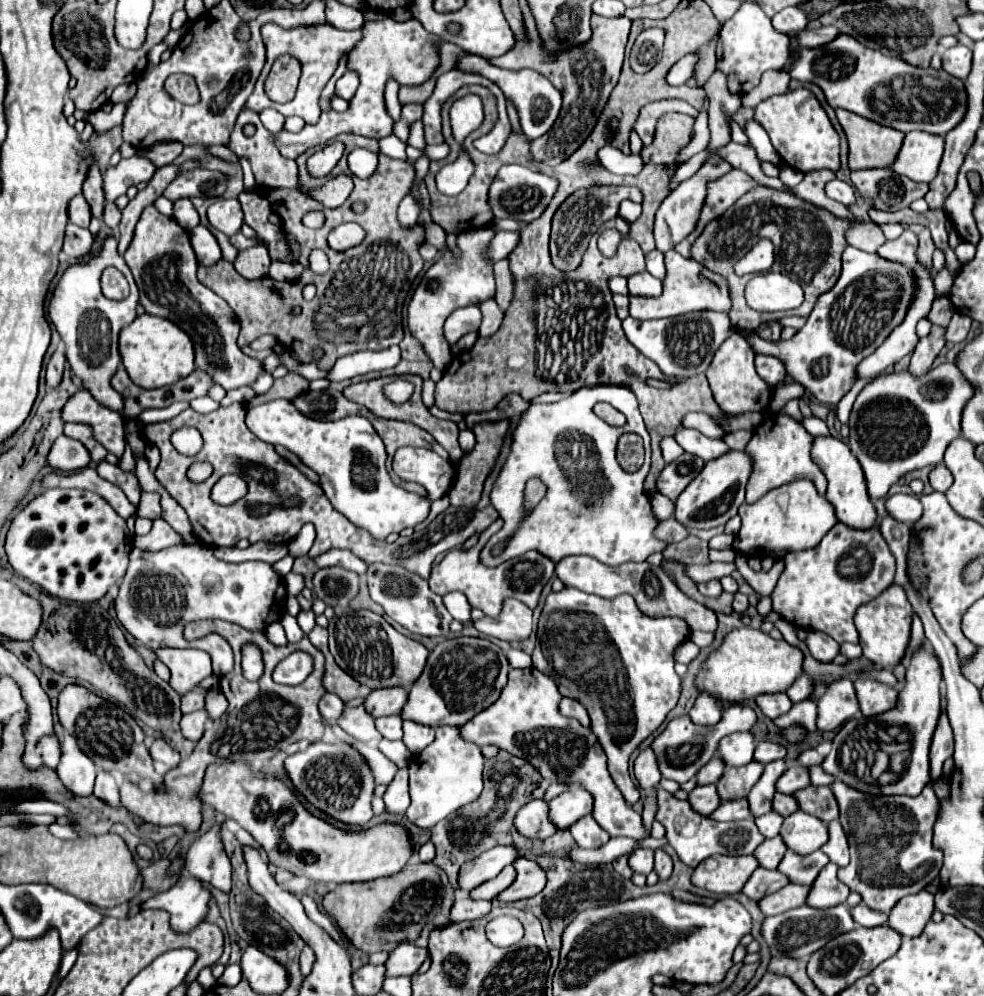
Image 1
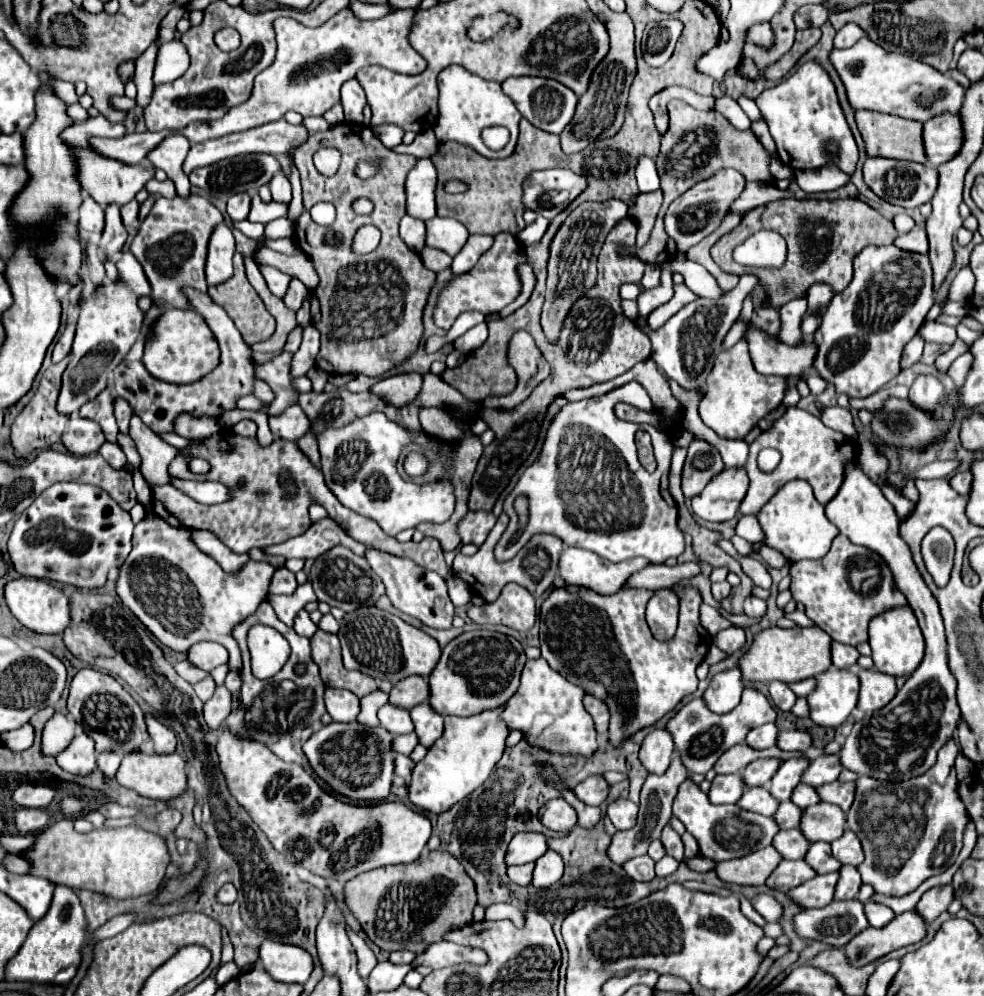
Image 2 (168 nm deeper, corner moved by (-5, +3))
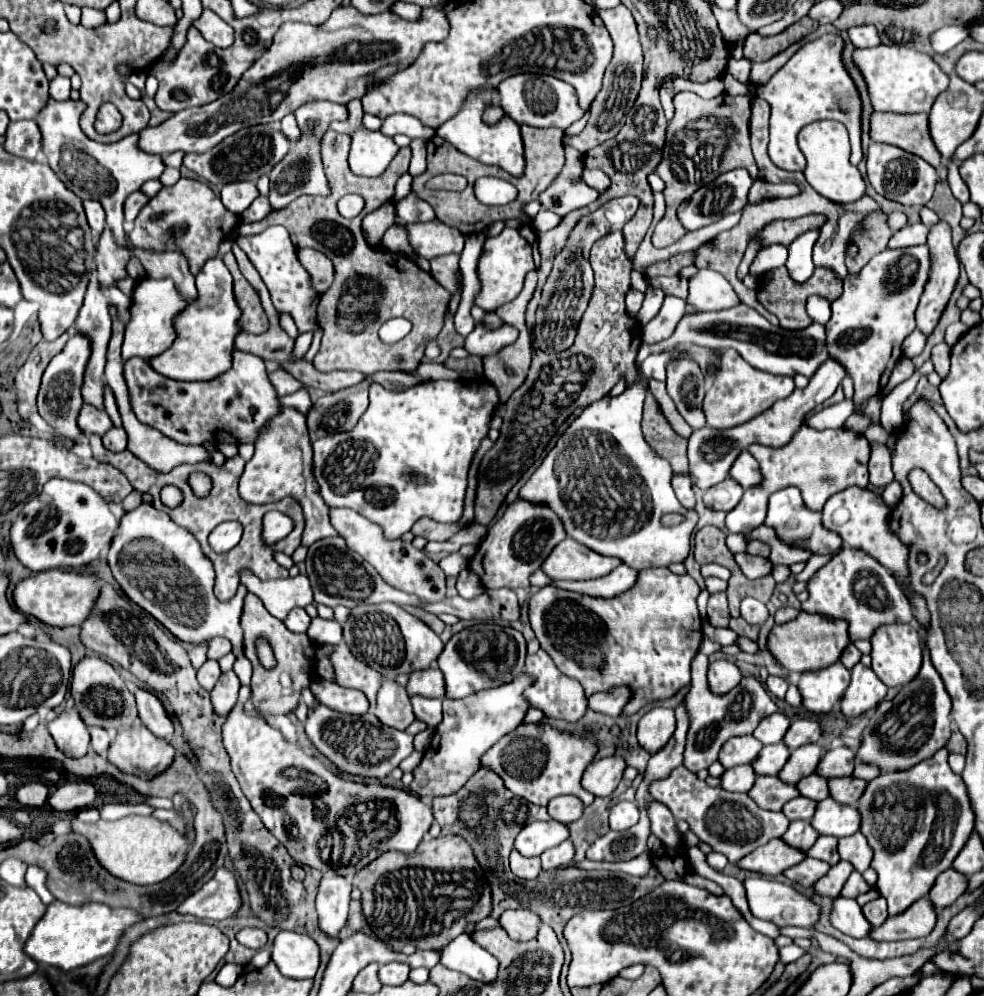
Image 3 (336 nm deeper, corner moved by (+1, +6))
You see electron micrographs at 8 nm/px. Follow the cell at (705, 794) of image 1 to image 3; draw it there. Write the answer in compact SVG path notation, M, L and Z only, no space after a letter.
M752 764L734 766L722 774L722 788L730 792L750 792L754 782L756 782L756 772Z

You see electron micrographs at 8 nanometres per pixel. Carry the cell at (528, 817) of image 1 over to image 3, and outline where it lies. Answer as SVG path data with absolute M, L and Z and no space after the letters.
M568 794L568 796L558 796L558 798L552 798L550 804L548 804L548 814L558 820L558 822L574 822L582 816L584 812L584 804L580 798Z

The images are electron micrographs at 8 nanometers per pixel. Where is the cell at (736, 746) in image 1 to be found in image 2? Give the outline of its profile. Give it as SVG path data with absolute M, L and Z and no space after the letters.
M766 723L766 725L760 725L756 729L752 729L748 735L746 735L746 745L752 747L752 749L768 749L776 743L776 737L778 737L778 729L774 723Z

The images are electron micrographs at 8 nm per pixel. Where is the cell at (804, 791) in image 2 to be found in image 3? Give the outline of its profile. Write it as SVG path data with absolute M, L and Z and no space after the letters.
M810 774L806 778L802 778L798 784L798 790L802 796L806 798L814 798L816 802L824 800L830 796L830 790L828 790L828 778L824 776L818 776L818 774Z

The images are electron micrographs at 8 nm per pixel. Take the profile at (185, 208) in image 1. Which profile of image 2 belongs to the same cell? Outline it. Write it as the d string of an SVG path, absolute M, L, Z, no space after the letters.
M170 135L166 141L162 141L158 147L154 147L152 153L146 155L146 161L156 165L156 169L166 171L166 175L174 181L176 193L186 199L190 197L190 181L182 173L180 163L186 159L190 151L190 141L184 135Z

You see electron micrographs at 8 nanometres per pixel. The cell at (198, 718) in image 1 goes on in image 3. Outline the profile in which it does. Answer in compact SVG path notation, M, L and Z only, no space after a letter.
M234 670L224 672L222 678L218 680L218 684L214 686L214 690L210 692L214 710L218 710L218 714L228 714L238 700L238 690L240 690L240 680L238 680L236 672Z

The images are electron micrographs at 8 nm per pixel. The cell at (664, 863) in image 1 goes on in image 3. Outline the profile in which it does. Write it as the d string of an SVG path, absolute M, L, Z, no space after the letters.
M656 800L648 802L648 818L650 818L650 830L656 838L660 838L666 846L678 846L680 834L676 832L676 820L672 812Z

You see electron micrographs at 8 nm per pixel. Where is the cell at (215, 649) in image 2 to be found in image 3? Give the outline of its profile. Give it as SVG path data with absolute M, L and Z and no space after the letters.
M212 638L208 642L208 646L210 646L208 648L208 658L222 658L232 650L230 640L226 640L226 638Z

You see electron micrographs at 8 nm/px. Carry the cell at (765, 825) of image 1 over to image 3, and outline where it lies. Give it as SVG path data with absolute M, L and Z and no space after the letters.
M800 796L800 798L786 802L786 806L782 810L790 820L812 820L816 806L818 806L818 802Z

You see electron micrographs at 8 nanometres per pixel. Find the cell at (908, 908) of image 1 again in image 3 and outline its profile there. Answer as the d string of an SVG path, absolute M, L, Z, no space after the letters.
M948 868L938 876L938 882L934 884L934 890L930 890L928 898L934 902L936 908L950 906L958 896L962 896L968 888L968 876L956 872L954 868Z

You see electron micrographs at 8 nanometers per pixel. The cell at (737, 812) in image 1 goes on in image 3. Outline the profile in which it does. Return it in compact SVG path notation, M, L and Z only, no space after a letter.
M758 776L758 782L754 784L754 790L748 792L760 806L766 806L766 810L782 810L782 806L798 798L800 792L794 784L782 782L778 776Z

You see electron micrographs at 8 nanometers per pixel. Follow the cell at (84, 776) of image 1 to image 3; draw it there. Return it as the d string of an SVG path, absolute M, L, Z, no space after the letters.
M72 708L68 712L60 712L52 722L46 724L48 732L56 740L58 748L72 758L80 758L88 752L90 746L90 734L88 726L80 718L78 710Z

